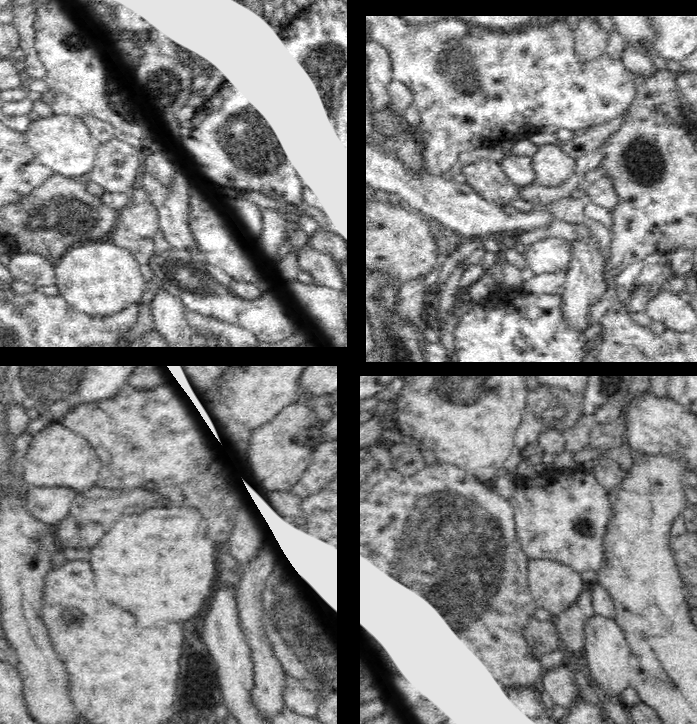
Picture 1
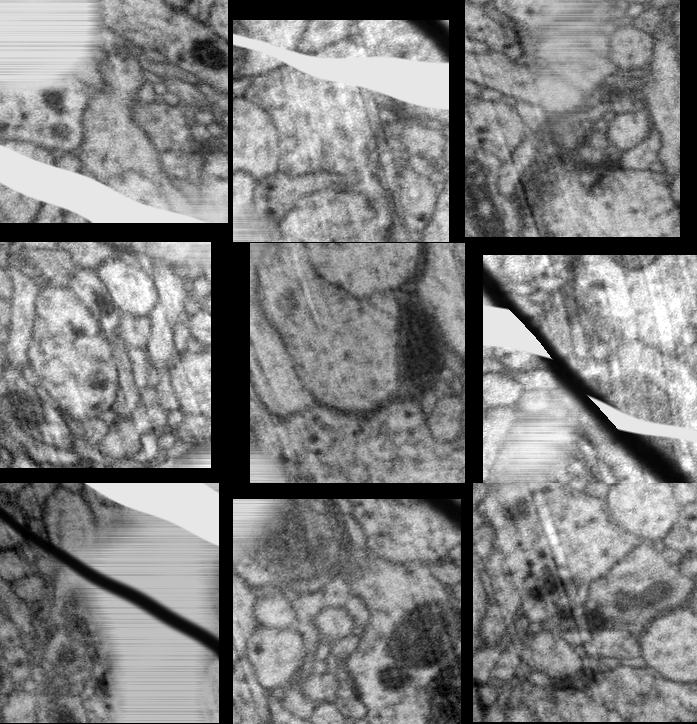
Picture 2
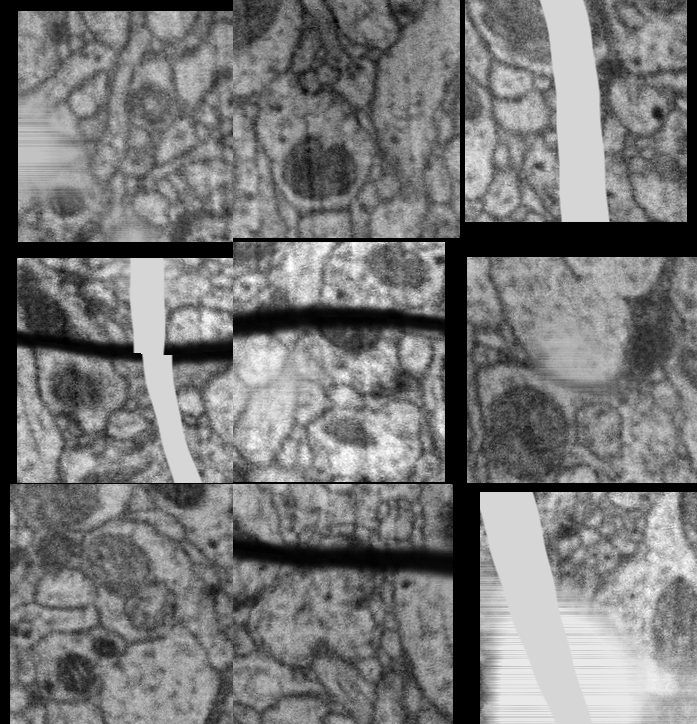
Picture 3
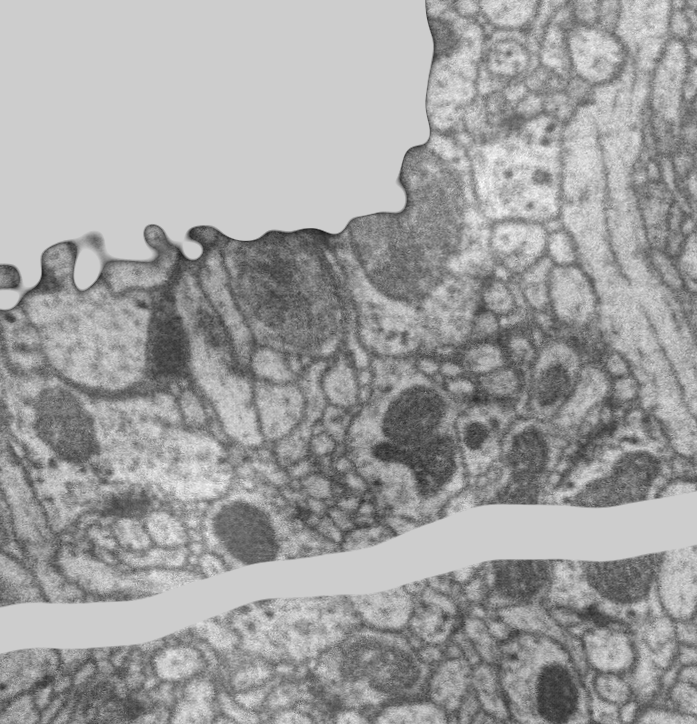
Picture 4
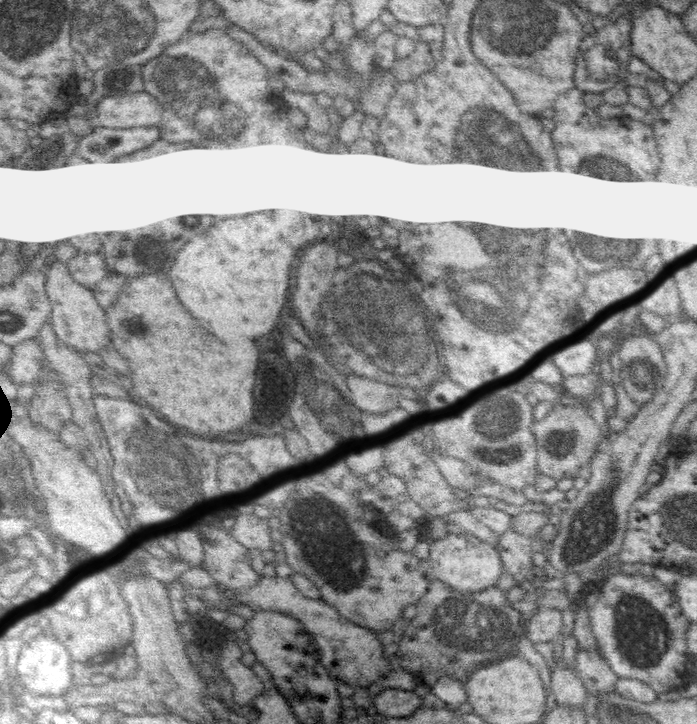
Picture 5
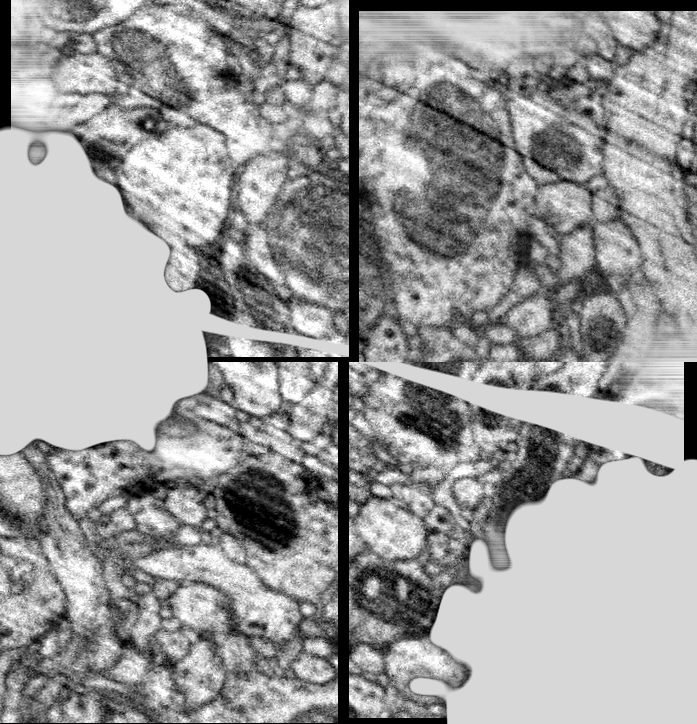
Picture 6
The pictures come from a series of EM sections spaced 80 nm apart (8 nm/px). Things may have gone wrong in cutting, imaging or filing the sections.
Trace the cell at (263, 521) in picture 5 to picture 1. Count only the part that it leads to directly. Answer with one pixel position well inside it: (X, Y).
(551, 167)

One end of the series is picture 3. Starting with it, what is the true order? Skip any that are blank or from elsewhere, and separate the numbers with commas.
3, 5, 6, 4, 1, 2

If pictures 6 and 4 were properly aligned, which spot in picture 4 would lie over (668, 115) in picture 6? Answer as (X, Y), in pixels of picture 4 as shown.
(622, 141)

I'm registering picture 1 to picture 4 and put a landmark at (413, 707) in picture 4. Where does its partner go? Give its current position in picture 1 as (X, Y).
(100, 249)

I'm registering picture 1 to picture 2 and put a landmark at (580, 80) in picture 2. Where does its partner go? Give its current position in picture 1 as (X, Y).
(494, 202)

